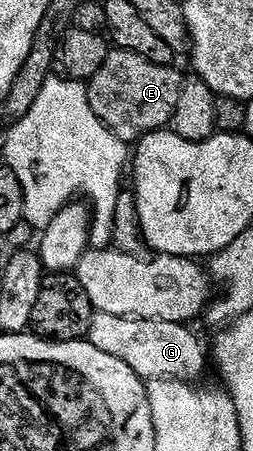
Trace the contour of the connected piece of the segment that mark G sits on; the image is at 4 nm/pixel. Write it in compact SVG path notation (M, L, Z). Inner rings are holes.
M96 312L87 339L107 355L115 355L115 359L127 363L127 367L146 382L168 379L193 383L198 380L196 377L205 373L207 349L189 329L192 328L188 324L140 321L137 317L116 317Z

